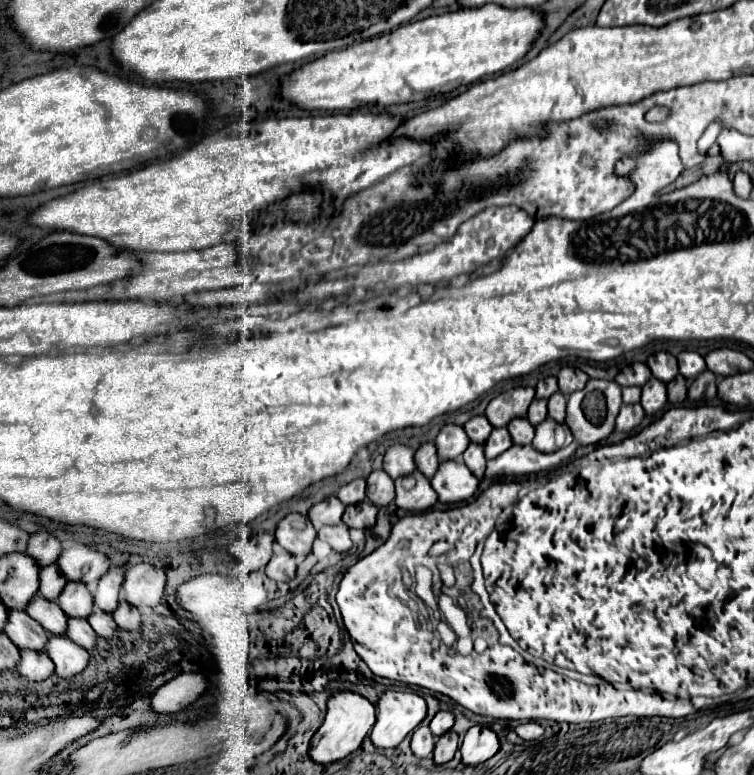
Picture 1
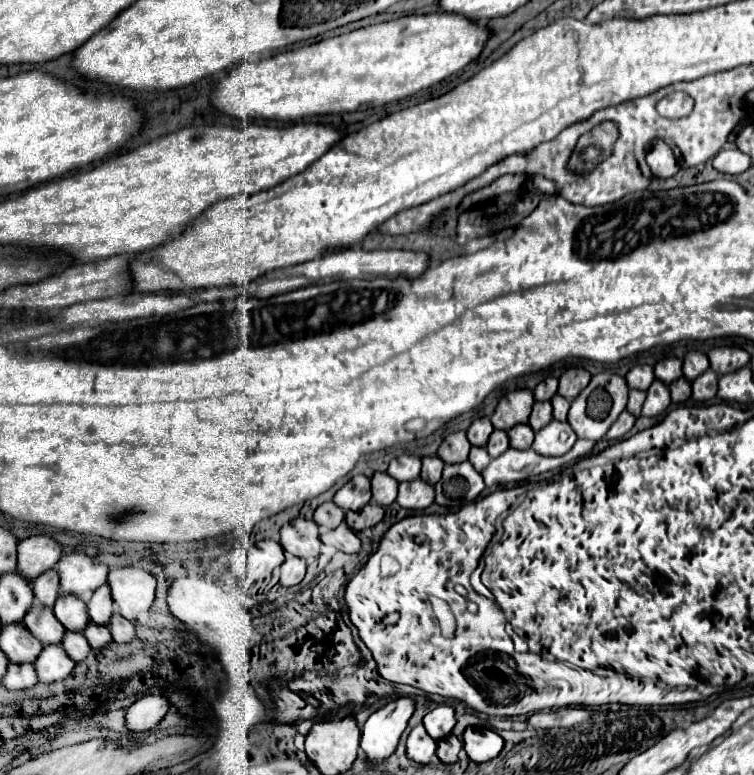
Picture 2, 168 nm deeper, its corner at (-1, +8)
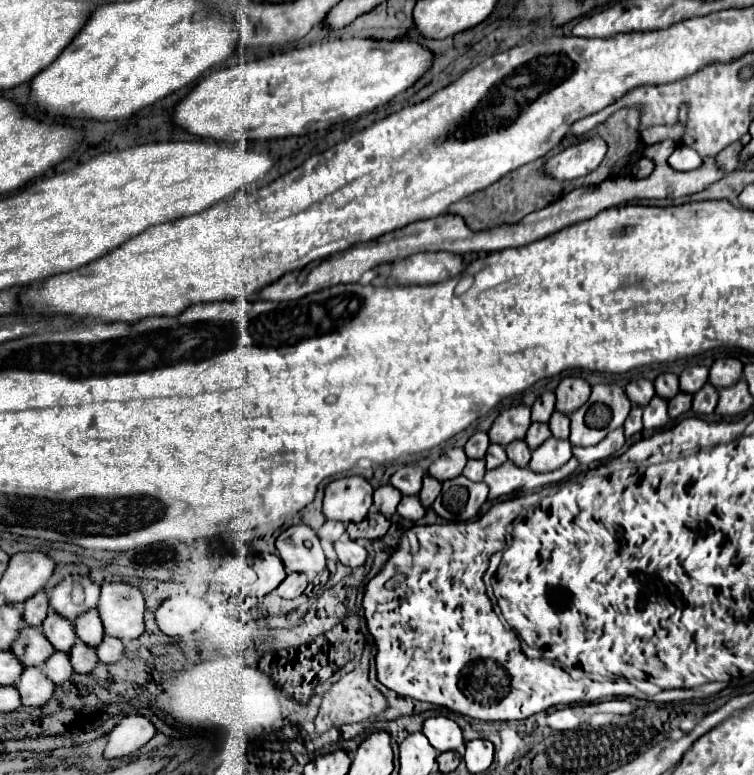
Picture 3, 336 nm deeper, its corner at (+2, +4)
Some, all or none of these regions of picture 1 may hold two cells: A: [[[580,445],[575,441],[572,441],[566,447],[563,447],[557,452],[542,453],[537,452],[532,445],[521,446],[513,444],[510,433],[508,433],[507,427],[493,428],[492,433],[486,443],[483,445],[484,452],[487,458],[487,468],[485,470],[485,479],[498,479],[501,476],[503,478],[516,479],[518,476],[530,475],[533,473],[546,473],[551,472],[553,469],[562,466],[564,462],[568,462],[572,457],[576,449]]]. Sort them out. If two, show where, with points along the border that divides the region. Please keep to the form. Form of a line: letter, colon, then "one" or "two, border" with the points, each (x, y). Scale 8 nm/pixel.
A: two, border (513, 444), (499, 455), (487, 460)

